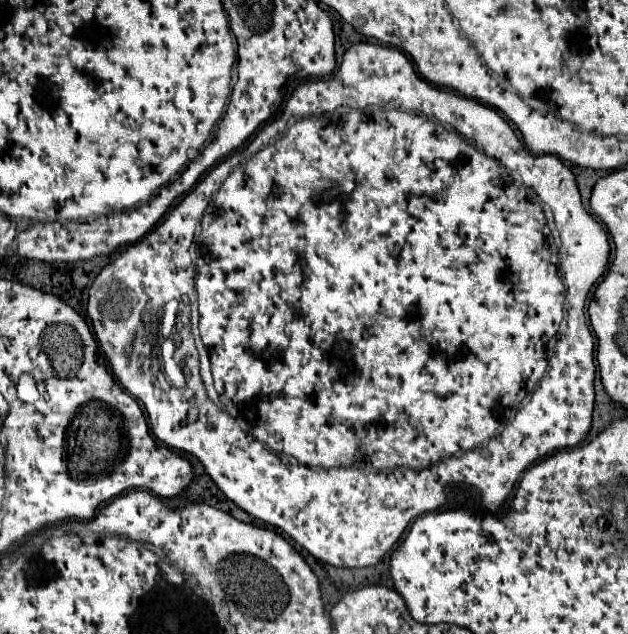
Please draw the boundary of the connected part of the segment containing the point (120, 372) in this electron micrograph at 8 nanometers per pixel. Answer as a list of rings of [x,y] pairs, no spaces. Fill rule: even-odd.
[[[356,43],[344,53],[342,65],[330,77],[310,79],[306,83],[300,83],[288,97],[280,117],[266,123],[266,127],[242,151],[218,163],[196,185],[196,189],[190,191],[176,205],[176,209],[172,209],[166,215],[166,219],[154,231],[150,231],[140,241],[128,245],[114,261],[110,261],[100,271],[100,275],[94,279],[90,287],[88,317],[92,319],[96,339],[108,359],[114,377],[128,393],[132,393],[136,399],[144,403],[152,425],[152,433],[164,445],[190,453],[192,457],[202,461],[206,473],[224,491],[224,495],[230,501],[234,501],[248,515],[280,527],[316,559],[338,567],[368,567],[382,561],[382,557],[396,545],[402,531],[408,527],[408,523],[414,517],[444,507],[448,503],[450,489],[456,489],[452,485],[472,487],[478,505],[488,513],[500,515],[516,481],[530,465],[534,465],[552,451],[576,447],[586,439],[588,431],[592,429],[596,367],[594,367],[594,337],[586,325],[584,307],[590,289],[594,287],[594,283],[598,283],[598,279],[606,269],[608,253],[610,245],[606,231],[582,207],[574,175],[558,157],[530,153],[526,145],[516,137],[514,129],[500,117],[500,113],[494,107],[434,87],[414,71],[412,63],[402,51],[376,43]],[[344,105],[366,107],[366,109],[332,111]],[[210,209],[214,213],[220,213],[222,217],[224,215],[238,217],[238,221],[216,221],[220,217],[212,217],[214,223],[232,229],[210,229],[210,257],[196,263],[200,335],[210,355],[214,387],[220,395],[222,407],[228,413],[208,401],[198,369],[190,375],[188,387],[184,391],[170,389],[168,393],[162,391],[160,397],[154,395],[152,373],[150,373],[150,341],[146,335],[146,327],[142,323],[142,311],[150,299],[166,303],[170,299],[190,299],[194,295],[194,263],[190,259],[188,249],[194,243],[196,227],[198,225],[210,227]],[[234,417],[248,421],[246,425],[254,439],[242,429],[240,421]],[[332,467],[358,467],[358,469],[374,469],[386,473],[358,473],[358,469],[332,469]]]

